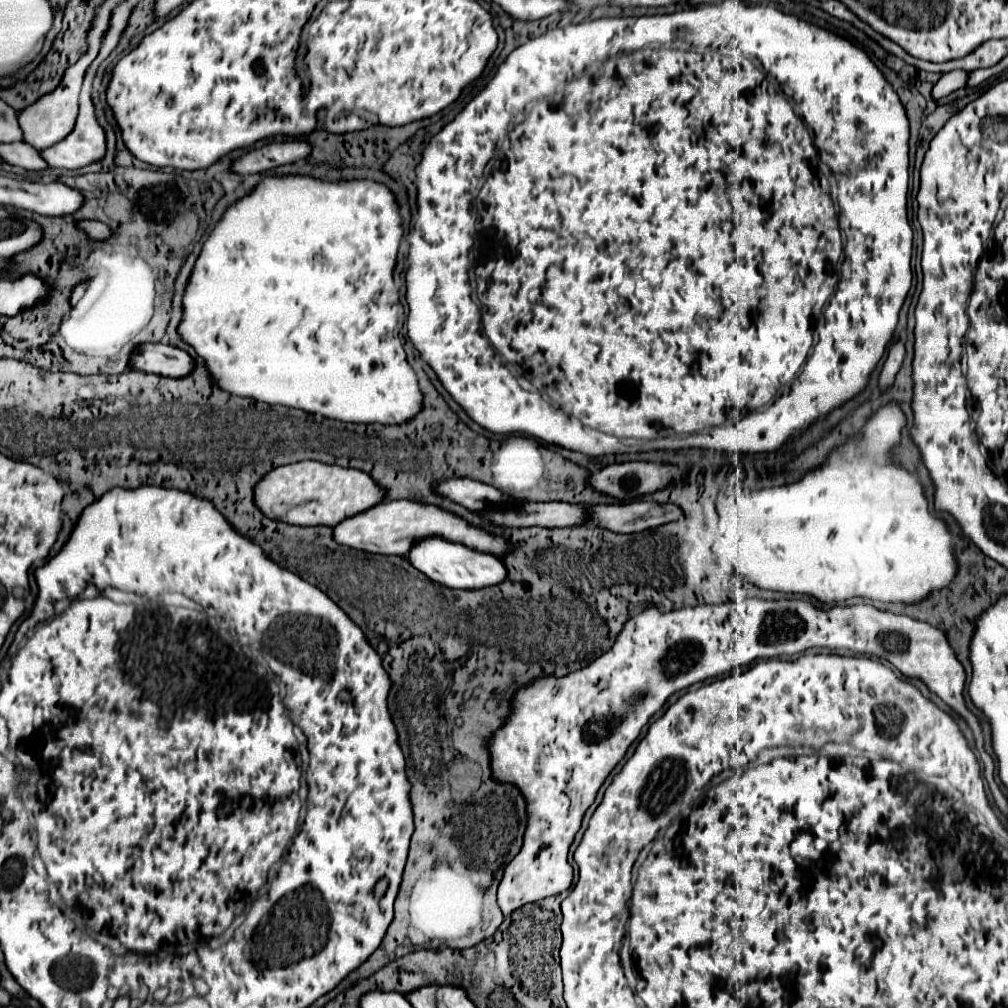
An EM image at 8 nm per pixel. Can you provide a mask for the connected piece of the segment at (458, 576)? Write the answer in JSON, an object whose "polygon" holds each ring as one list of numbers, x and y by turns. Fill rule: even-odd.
{"polygon":[[439,536,417,542,415,548,407,554,407,558,417,570,427,574,431,580,435,580,443,586,449,586,449,588,463,588,463,590,475,590,475,588,487,588,487,586,501,584,501,580,505,580,505,572,507,572,505,564,499,558,495,558,491,554,475,552,463,544,447,542]]}

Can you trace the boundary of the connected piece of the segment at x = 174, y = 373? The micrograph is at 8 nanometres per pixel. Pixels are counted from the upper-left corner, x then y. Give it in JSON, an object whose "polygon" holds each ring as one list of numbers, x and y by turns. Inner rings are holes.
{"polygon":[[143,344,131,362,135,370,145,370,169,378,181,378,195,368,193,358,185,350,179,350,171,344]]}

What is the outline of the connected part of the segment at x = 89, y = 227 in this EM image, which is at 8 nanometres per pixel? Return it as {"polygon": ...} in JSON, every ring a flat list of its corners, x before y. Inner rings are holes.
{"polygon":[[87,220,81,224,81,228,87,232,87,236,93,236,93,240,107,240,113,236,113,230,103,222,89,222]]}

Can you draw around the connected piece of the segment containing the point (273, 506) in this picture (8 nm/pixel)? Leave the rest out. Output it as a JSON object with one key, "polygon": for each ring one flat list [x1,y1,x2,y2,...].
{"polygon":[[309,460,271,470,255,488,255,504,269,518,287,524,337,526,339,522,381,504,385,494,385,488,381,488,381,484,377,484,367,472]]}

